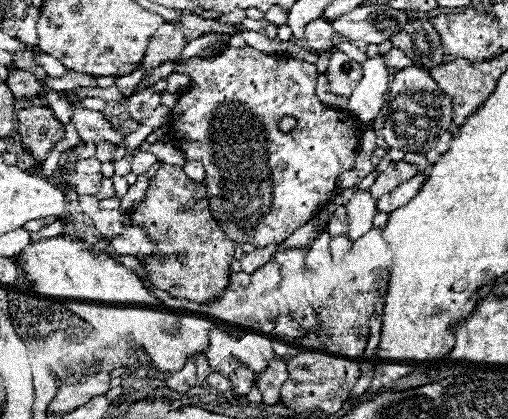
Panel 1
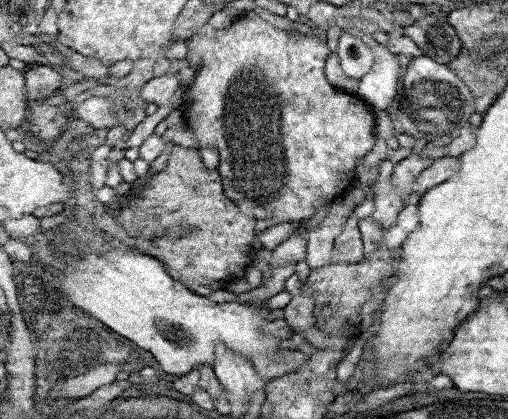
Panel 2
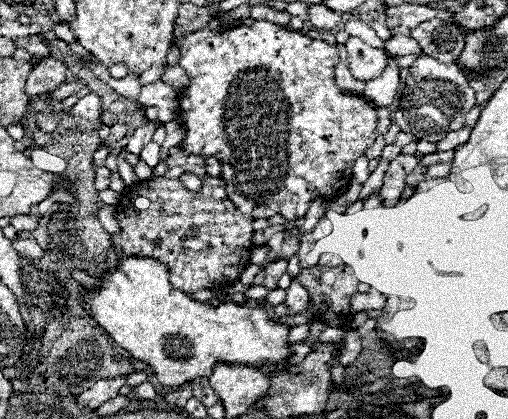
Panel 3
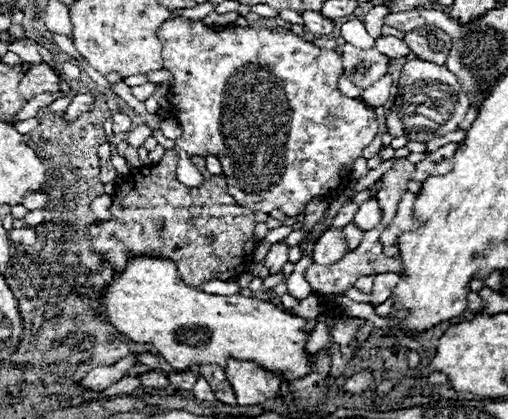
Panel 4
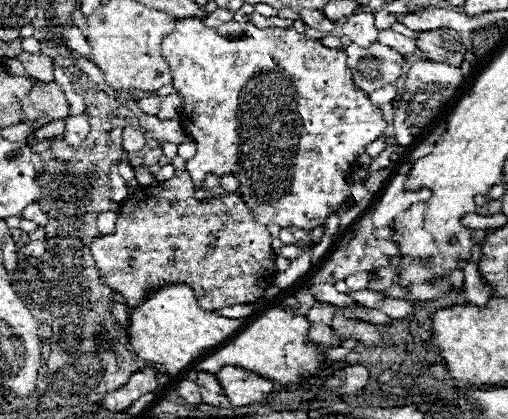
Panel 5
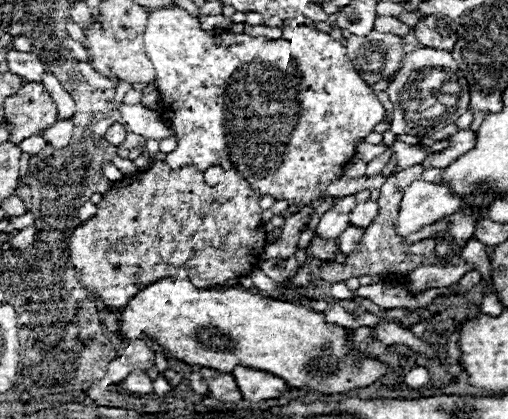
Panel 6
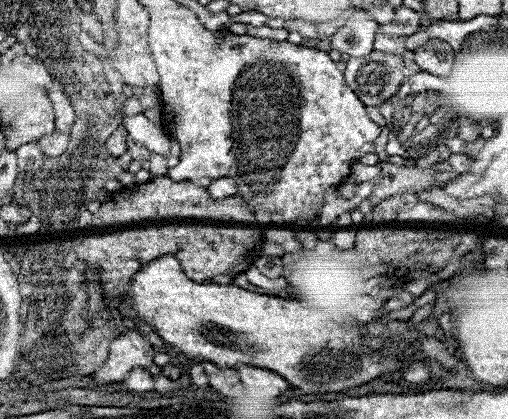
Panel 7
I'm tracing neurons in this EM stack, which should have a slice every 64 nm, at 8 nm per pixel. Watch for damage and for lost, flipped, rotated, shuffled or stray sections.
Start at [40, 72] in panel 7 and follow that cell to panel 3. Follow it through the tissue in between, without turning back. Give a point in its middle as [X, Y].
[35, 45]

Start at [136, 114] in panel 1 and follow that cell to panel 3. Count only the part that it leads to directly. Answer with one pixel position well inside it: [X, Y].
[158, 95]

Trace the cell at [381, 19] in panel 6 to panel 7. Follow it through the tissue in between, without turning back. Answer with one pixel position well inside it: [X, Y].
[383, 43]

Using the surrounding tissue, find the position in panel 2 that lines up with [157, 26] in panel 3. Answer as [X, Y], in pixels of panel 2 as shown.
[163, 21]

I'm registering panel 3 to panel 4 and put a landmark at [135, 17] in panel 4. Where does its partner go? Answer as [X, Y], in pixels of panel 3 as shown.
[144, 13]

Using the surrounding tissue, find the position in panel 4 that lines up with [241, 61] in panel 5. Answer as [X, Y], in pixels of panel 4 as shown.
[227, 49]

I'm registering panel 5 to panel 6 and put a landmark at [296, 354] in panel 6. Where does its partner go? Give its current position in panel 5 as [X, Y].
[283, 356]

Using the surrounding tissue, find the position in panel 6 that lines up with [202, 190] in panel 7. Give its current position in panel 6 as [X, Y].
[199, 177]

